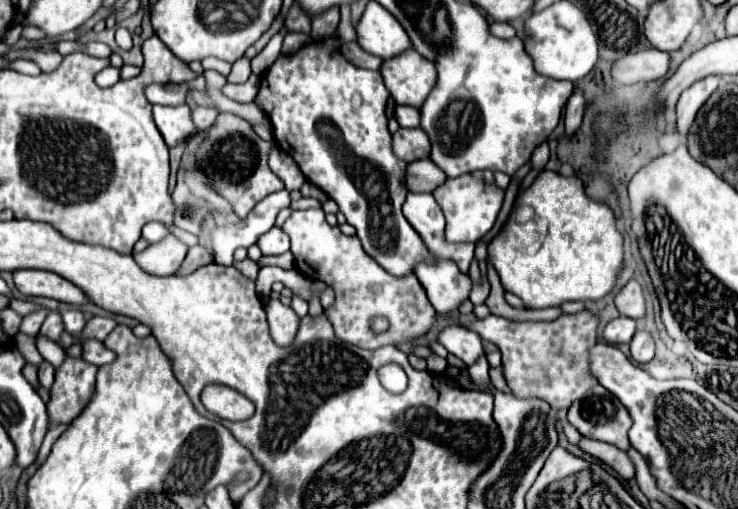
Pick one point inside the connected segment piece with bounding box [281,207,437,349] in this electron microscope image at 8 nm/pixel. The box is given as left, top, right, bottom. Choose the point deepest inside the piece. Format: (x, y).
(363, 290)

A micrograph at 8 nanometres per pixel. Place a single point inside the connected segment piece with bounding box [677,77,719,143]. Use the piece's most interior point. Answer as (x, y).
(692, 100)

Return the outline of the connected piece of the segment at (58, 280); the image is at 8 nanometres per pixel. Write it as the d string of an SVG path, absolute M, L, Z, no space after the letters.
M17 269L13 271L17 289L27 297L46 297L71 305L87 303L83 291L51 271L41 269Z

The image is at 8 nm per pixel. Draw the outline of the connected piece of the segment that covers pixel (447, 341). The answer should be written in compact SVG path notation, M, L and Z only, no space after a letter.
M447 325L443 331L439 331L437 341L455 357L459 357L467 367L475 363L475 359L483 353L481 339L473 331L465 329L463 325Z

